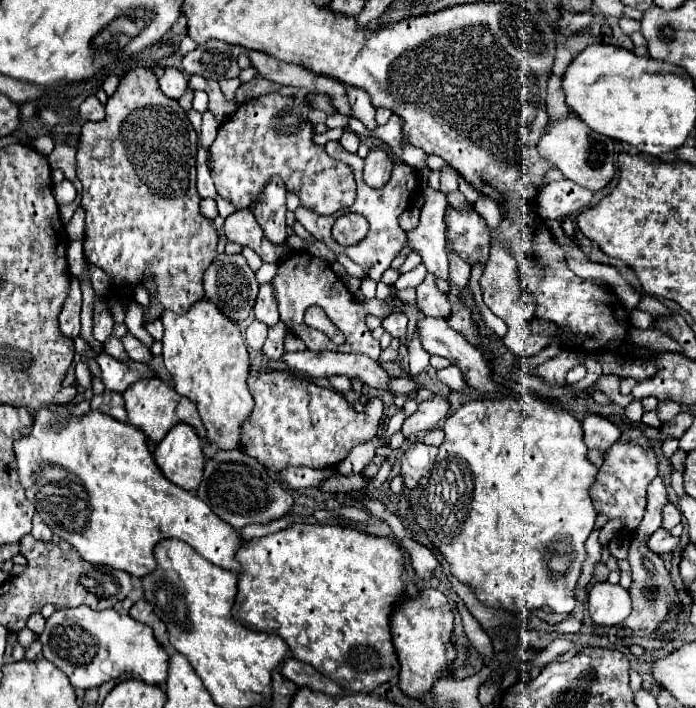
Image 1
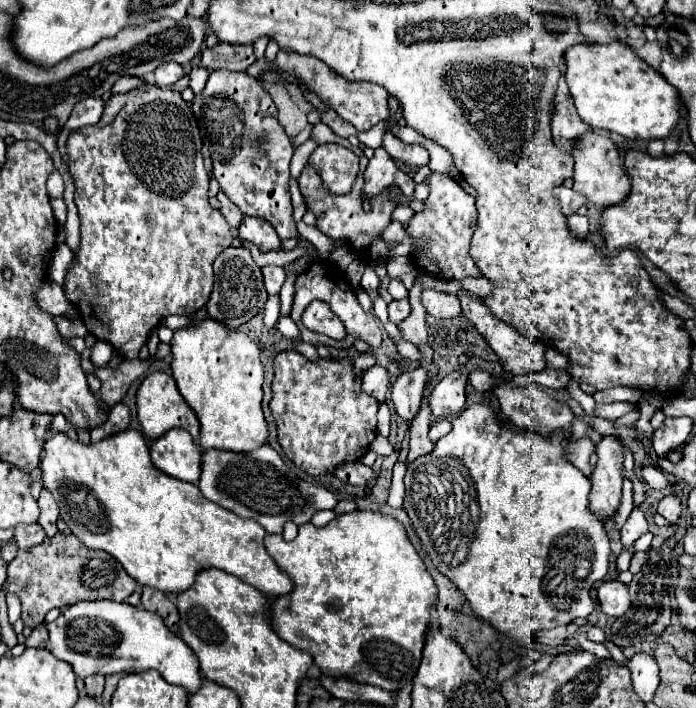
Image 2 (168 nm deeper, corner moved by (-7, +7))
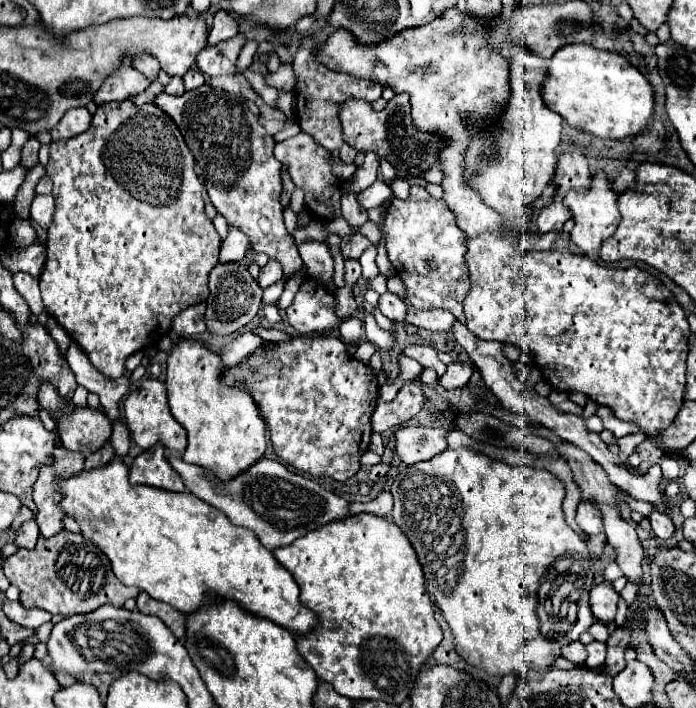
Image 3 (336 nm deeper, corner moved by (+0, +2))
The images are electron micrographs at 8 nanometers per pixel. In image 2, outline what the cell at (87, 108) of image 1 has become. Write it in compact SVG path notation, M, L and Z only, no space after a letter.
M87 98L87 100L81 100L79 104L75 104L69 120L67 120L59 133L57 142L58 150L61 152L61 156L67 165L69 164L69 159L65 144L69 132L75 130L75 128L81 128L81 126L93 126L93 124L97 124L99 118L101 118L101 112L103 112L103 100L101 98Z

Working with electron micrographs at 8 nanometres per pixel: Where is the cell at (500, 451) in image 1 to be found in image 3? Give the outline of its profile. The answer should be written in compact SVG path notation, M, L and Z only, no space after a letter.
M460 447L460 449L444 449L438 457L432 457L430 461L420 461L416 465L408 465L400 471L400 475L394 479L390 493L394 495L394 523L404 531L408 541L412 543L418 561L424 569L426 577L426 587L430 597L436 601L436 605L442 609L448 625L454 631L454 645L456 651L472 665L486 669L492 675L506 675L506 673L520 673L526 675L532 669L546 669L552 665L556 657L560 657L560 647L566 645L568 641L574 641L580 637L580 633L588 631L590 625L594 623L590 605L588 605L588 593L594 585L594 567L588 567L586 563L590 561L590 553L586 543L574 533L562 515L562 501L566 497L564 483L556 479L550 471L546 469L534 469L534 467L518 467L518 465L508 465L504 461L496 461L486 453L474 451L470 447Z

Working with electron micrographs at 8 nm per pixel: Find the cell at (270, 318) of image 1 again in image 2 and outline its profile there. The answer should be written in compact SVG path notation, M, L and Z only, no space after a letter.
M263 266L263 278L265 278L265 288L269 294L279 294L283 282L285 282L285 270L281 266Z

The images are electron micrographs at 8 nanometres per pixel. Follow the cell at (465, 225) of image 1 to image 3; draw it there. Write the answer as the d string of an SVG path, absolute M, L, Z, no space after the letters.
M414 185L406 201L392 199L384 219L388 257L408 289L408 303L416 309L448 309L464 323L462 301L470 289L464 255L468 251L466 233L456 225L444 199L434 199L424 187Z

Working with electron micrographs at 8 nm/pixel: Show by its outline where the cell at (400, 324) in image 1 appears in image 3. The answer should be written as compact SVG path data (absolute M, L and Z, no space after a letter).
M394 293L380 295L378 309L392 321L404 321L404 317L406 317L406 303L400 297L396 297Z

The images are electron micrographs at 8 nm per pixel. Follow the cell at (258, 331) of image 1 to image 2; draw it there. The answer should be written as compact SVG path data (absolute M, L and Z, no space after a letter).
M269 296L269 300L265 302L265 310L263 310L263 320L267 328L273 328L277 324L279 318L279 296Z

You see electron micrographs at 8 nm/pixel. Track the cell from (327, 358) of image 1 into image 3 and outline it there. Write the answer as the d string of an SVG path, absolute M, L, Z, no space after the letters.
M402 425L394 433L396 453L406 465L414 465L418 461L428 461L446 449L444 435L446 435L446 431L434 431L430 427Z

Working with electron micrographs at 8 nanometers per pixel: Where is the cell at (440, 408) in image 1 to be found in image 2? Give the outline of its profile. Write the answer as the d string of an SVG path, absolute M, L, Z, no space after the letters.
M459 368L453 374L447 374L439 380L439 384L431 392L431 412L437 418L451 418L451 414L459 414L465 406L465 384L469 370Z

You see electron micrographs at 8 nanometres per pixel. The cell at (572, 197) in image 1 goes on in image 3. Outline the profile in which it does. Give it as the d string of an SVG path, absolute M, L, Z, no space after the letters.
M550 203L550 205L546 205L544 209L542 209L542 213L538 215L538 219L536 219L536 227L538 227L538 231L542 231L542 233L546 233L546 231L554 231L554 229L562 229L564 227L564 223L570 219L570 211L568 211L568 207L564 205L564 203Z

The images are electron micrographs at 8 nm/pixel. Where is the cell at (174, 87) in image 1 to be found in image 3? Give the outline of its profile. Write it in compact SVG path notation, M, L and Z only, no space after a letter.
M136 57L136 61L132 61L132 67L136 71L140 71L148 81L156 81L158 79L160 63L154 57Z

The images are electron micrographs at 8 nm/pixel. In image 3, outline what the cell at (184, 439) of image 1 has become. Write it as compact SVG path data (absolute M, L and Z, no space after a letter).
M162 443L146 449L142 455L134 459L130 469L130 481L168 491L186 491L182 477L172 469L166 457L166 447Z

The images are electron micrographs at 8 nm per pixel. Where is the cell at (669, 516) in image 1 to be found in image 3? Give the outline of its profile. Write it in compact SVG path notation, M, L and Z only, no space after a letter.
M654 509L650 513L650 525L652 525L652 531L660 537L660 539L670 539L672 533L674 533L674 523L672 519L666 515L666 513L660 513L658 509Z

